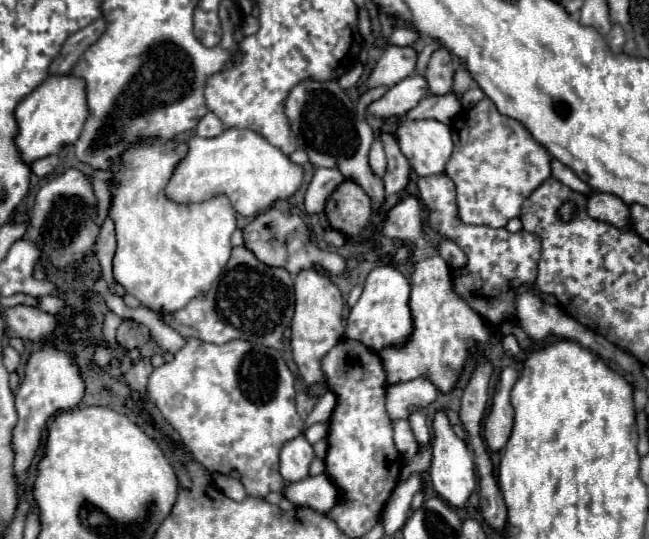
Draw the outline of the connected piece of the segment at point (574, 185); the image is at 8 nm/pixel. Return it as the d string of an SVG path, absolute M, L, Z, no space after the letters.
M552 159L550 165L552 165L552 177L556 177L558 181L562 181L564 185L568 185L570 189L574 189L574 191L578 191L578 193L584 193L584 195L590 193L590 187L588 187L584 181L580 181L570 167L566 167L566 165L560 163L558 159Z

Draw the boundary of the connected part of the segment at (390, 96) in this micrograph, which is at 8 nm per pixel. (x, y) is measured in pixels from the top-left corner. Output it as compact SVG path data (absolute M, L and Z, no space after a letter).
M414 73L406 79L402 79L400 83L396 83L394 87L390 87L384 97L380 97L378 101L374 101L368 107L368 111L374 117L382 117L382 119L402 117L404 113L414 109L418 105L418 101L422 97L426 97L428 93L430 93L430 89L428 89L426 79L422 75Z

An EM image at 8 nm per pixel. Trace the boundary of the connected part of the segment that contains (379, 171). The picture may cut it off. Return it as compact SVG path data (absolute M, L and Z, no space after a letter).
M378 139L372 143L372 149L370 149L370 167L380 177L386 173L386 155L384 155L382 143Z

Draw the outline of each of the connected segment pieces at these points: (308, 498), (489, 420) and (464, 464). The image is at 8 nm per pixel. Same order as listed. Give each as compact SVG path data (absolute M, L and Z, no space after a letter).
M328 475L306 477L302 481L290 483L286 487L284 495L294 505L306 505L320 513L328 513L340 499L338 487L328 479Z
M514 367L502 369L499 375L482 431L484 441L490 451L502 451L512 433L514 409L510 405L510 391L516 379L518 379L518 371Z
M436 409L434 413L434 421L432 421L432 429L434 429L434 441L432 441L432 465L430 465L430 479L432 485L436 489L436 493L452 507L464 507L464 503L468 501L470 493L476 487L476 475L474 475L474 457L468 451L466 443L456 437L456 433L452 431L452 425L448 421L448 413L444 409Z

